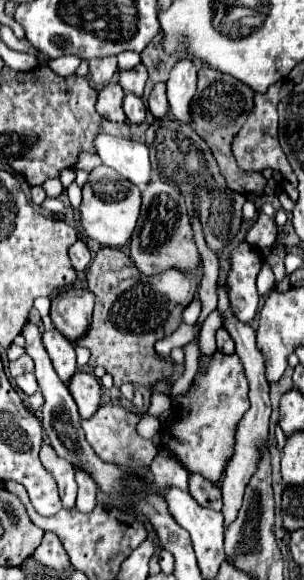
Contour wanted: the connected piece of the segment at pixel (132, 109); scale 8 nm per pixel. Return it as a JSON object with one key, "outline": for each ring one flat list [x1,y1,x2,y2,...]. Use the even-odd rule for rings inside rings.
{"outline":[[126,93,126,97,124,97,124,113,130,123,142,123,146,119,146,107,144,107,142,99,134,97,132,93]]}

